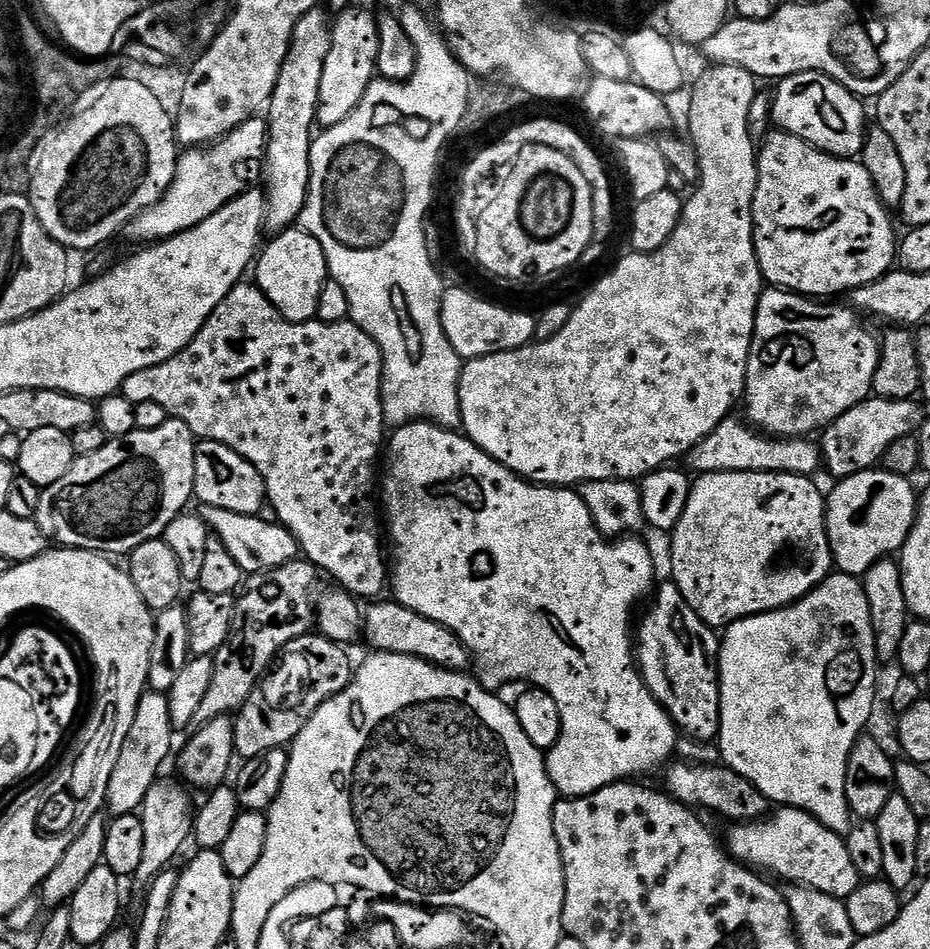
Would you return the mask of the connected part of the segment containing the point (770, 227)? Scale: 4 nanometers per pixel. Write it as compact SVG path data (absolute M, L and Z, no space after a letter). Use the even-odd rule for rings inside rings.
M779 130L773 131L759 149L756 165L756 193L752 199L752 241L760 263L760 275L771 287L783 288L809 298L828 298L824 296L836 296L839 292L851 294L855 288L865 288L867 284L881 280L886 273L893 271L894 261L898 256L898 232L896 236L895 230L892 229L892 220L888 216L891 216L889 209L885 208L878 198L874 190L874 182L859 159L830 156L827 152L820 152L814 146L802 142L802 138Z

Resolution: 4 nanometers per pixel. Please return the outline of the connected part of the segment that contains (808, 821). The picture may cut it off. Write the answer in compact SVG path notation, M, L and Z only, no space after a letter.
M781 807L759 822L736 822L729 828L732 829L728 832L728 844L726 840L728 855L737 864L764 874L773 872L777 881L801 884L843 901L847 901L848 896L854 894L854 890L858 890L862 883L858 870L854 870L854 862L850 859L847 839L841 833L831 832L825 824L818 822L809 812L803 812L800 808Z

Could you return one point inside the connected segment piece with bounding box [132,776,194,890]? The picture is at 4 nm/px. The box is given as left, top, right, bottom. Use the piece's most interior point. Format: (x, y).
(167, 816)

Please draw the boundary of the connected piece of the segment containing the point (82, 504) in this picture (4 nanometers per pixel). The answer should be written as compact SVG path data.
M171 418L158 426L158 430L136 429L130 434L109 439L97 453L77 457L58 482L41 491L35 519L37 526L59 547L81 548L113 557L123 557L146 541L161 539L166 526L174 522L174 518L181 515L187 509L186 504L193 499L197 443L186 422Z

